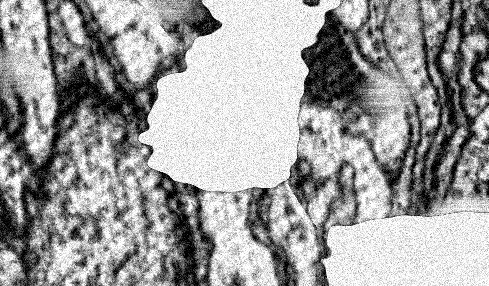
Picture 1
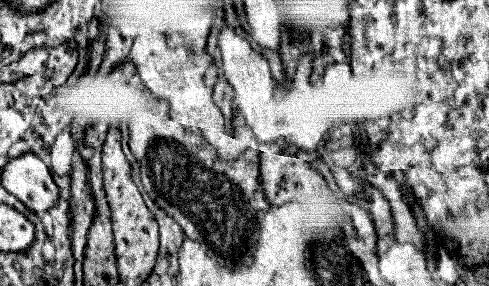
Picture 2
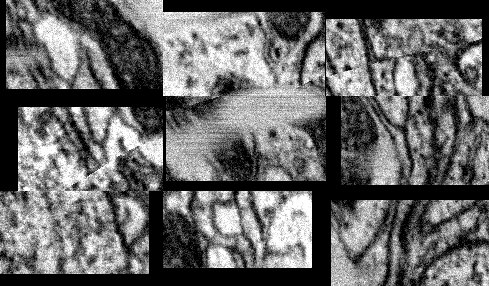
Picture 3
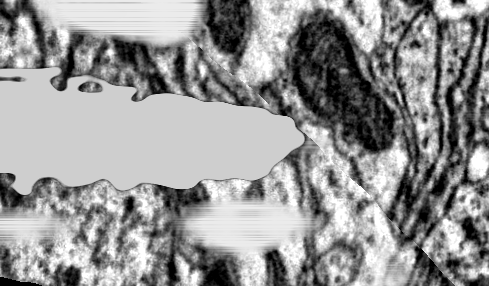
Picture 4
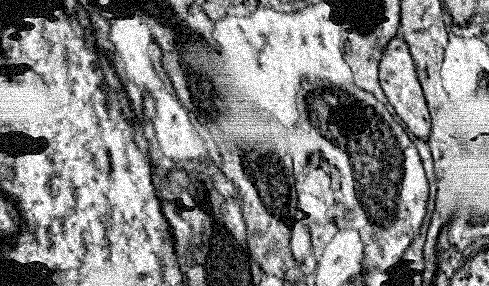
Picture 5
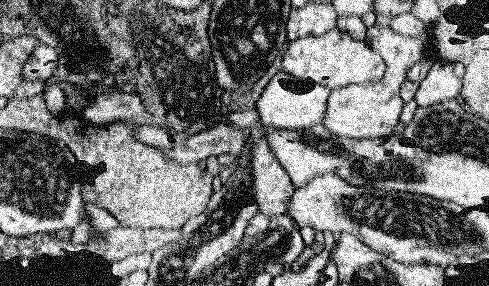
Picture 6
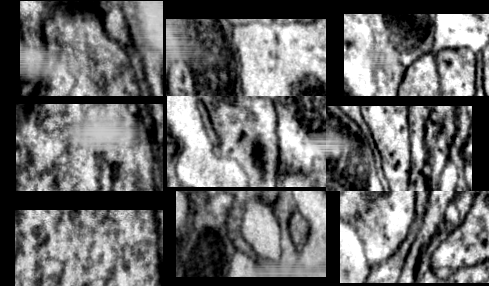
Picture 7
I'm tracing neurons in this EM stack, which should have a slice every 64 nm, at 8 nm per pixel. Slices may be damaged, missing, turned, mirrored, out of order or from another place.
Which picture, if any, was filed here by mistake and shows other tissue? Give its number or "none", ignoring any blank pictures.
6

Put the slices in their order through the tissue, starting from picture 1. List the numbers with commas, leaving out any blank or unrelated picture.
1, 4, 2, 7, 3, 5

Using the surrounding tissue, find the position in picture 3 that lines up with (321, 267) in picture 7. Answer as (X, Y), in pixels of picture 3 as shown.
(291, 237)

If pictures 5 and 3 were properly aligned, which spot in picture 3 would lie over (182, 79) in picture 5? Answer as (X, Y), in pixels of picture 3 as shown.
(115, 77)

